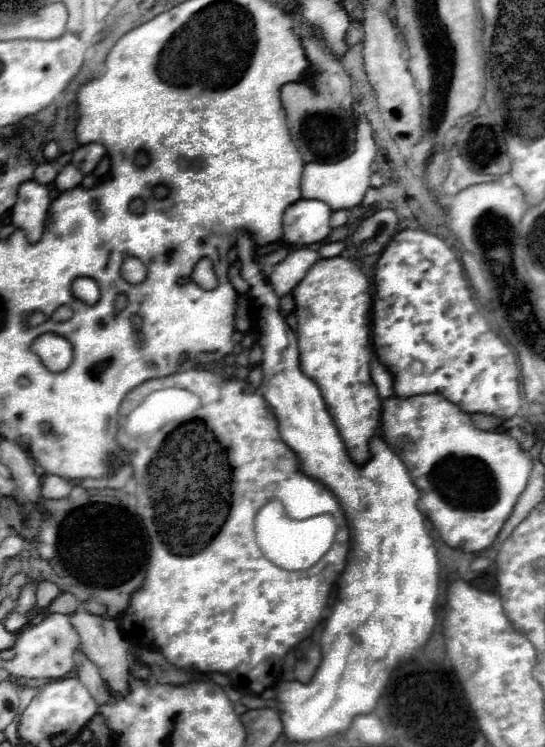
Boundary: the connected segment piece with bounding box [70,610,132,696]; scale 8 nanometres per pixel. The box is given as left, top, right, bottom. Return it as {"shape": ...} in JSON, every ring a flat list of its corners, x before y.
{"shape":[[86,610,76,612,74,616,70,616,70,620,72,620,74,628,78,630,78,634,82,638,82,652,88,656,88,660,92,660,100,668,100,674,102,674,104,682,118,696,126,696,130,692,132,656,130,656,130,642,118,630,116,620,106,618,106,616,104,618,102,616,94,616,94,614,88,614]]}

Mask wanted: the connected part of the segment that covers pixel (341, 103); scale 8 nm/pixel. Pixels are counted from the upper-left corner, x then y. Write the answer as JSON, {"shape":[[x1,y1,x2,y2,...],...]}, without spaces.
{"shape":[[312,38,302,40,306,56,312,64,310,82,294,82,282,86,282,104,286,108,286,120,290,128,292,142,302,154,304,162,338,162,354,150,354,128,352,128,352,110,348,100,336,100,332,92,330,76,342,74,344,68,340,60,324,52]]}

